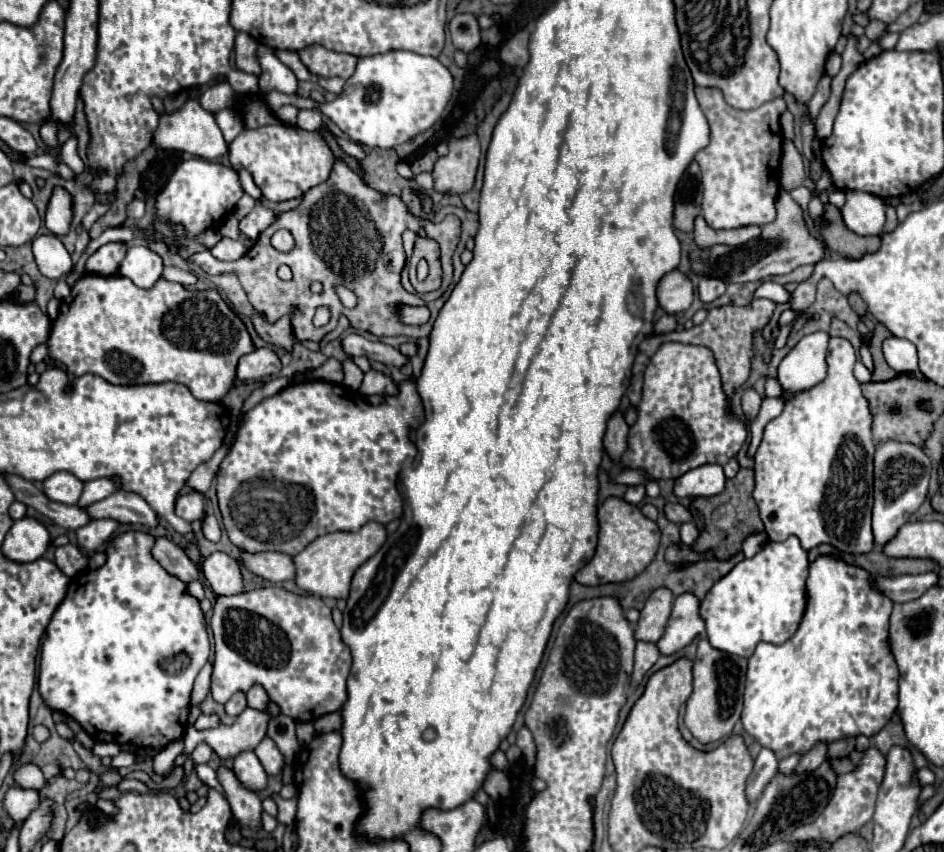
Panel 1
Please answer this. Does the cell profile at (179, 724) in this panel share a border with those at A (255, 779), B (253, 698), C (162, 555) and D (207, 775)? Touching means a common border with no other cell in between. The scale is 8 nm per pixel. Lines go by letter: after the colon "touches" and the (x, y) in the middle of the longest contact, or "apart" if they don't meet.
A: apart
B: apart
C: touches (162, 566)
D: apart

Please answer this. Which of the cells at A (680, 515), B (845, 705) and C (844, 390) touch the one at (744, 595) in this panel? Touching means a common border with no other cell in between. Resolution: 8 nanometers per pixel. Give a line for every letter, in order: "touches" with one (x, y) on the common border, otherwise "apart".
A: apart
B: touches (800, 620)
C: touches (787, 537)

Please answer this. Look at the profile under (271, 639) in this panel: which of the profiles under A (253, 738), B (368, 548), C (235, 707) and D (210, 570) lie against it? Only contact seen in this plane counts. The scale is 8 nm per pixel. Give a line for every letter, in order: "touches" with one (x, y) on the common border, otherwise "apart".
A: touches (276, 705)
B: touches (312, 594)
C: touches (232, 695)
D: touches (230, 594)

